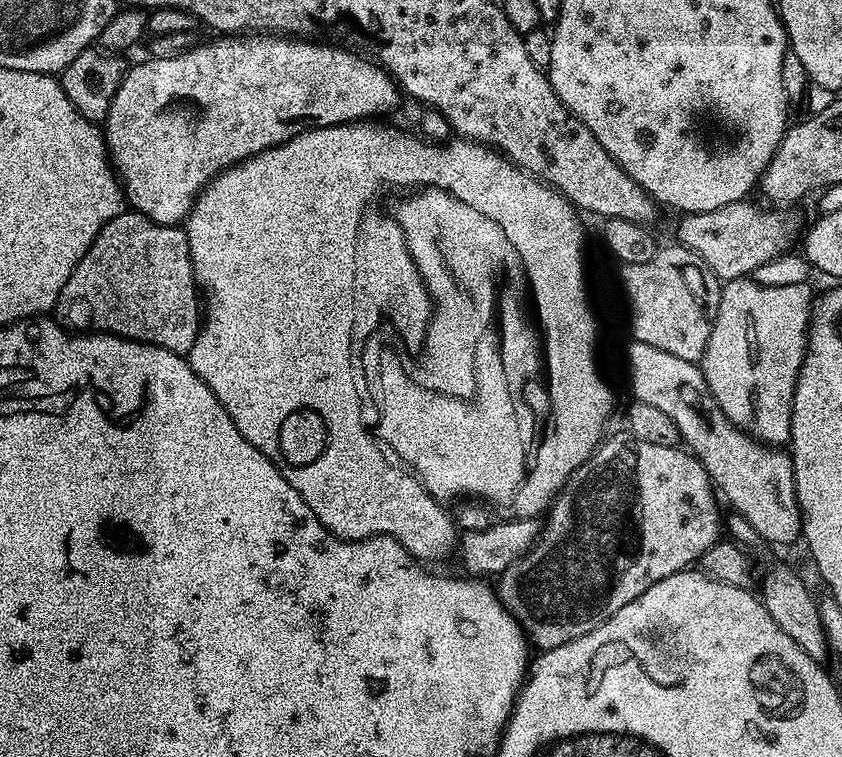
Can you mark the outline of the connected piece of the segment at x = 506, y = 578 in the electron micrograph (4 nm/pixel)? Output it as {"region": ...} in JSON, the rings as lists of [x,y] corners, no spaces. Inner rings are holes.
{"region":[[[631,434],[623,435],[609,435],[592,453],[589,460],[582,462],[582,466],[578,466],[574,470],[574,474],[570,474],[568,482],[562,486],[562,490],[552,501],[552,507],[543,517],[540,535],[537,536],[528,553],[519,560],[515,560],[506,571],[499,573],[500,603],[516,617],[521,628],[524,629],[525,636],[535,647],[537,644],[537,649],[557,648],[566,642],[574,642],[574,638],[582,638],[582,634],[590,634],[602,622],[606,622],[611,616],[618,614],[618,610],[622,610],[628,602],[634,602],[634,598],[638,598],[638,594],[642,594],[647,588],[654,586],[654,582],[658,582],[662,578],[670,578],[670,574],[675,572],[691,569],[700,561],[702,554],[706,554],[706,550],[710,550],[710,546],[714,546],[716,541],[721,539],[720,508],[716,505],[718,496],[714,491],[712,480],[706,474],[700,461],[683,447],[653,446],[650,442],[637,440]]]}

